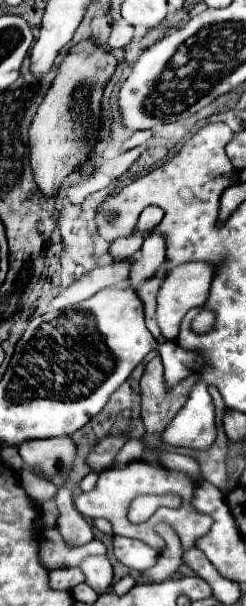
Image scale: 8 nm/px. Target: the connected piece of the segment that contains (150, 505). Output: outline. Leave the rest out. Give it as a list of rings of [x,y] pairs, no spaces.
[[[141,495],[141,497],[133,499],[127,517],[131,523],[143,523],[159,507],[179,507],[179,499],[173,495]]]

